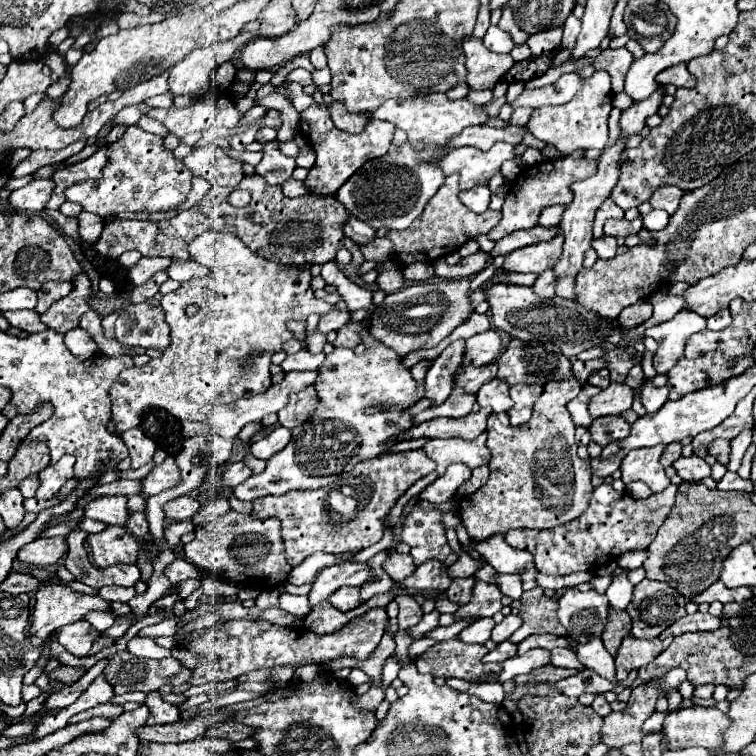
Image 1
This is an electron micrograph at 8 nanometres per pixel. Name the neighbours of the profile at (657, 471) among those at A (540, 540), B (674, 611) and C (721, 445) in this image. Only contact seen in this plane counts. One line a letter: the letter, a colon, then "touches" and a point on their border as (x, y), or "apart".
A: touches (663, 489)
B: apart
C: apart

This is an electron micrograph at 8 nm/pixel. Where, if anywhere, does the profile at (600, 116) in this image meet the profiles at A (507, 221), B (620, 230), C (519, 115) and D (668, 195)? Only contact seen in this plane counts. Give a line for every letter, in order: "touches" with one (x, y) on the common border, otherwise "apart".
A: touches (573, 152)
B: apart
C: touches (529, 117)
D: apart

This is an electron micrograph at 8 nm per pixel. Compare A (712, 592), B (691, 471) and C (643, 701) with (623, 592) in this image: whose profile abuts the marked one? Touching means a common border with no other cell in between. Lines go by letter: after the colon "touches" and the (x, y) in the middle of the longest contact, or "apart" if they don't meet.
A: apart
B: apart
C: apart

